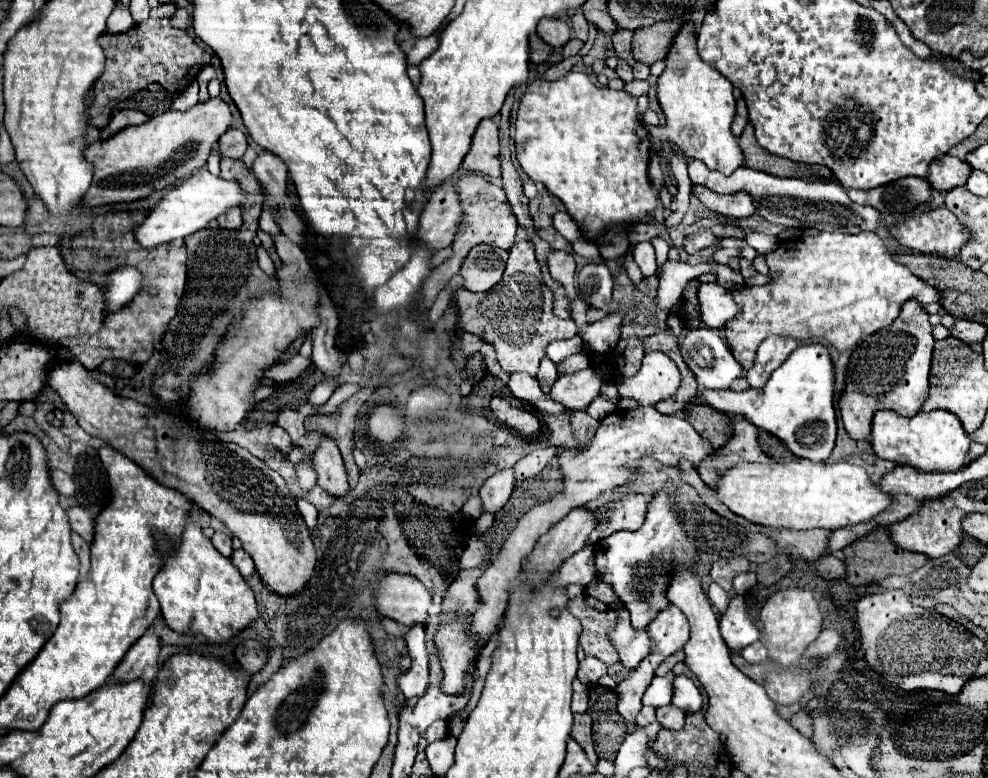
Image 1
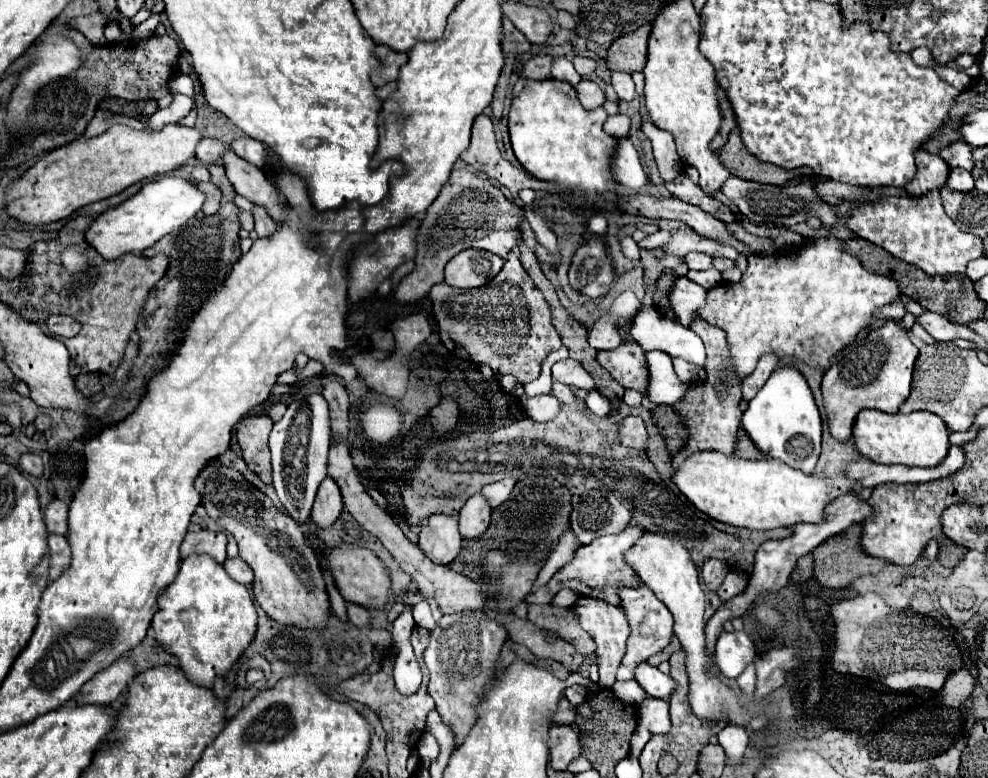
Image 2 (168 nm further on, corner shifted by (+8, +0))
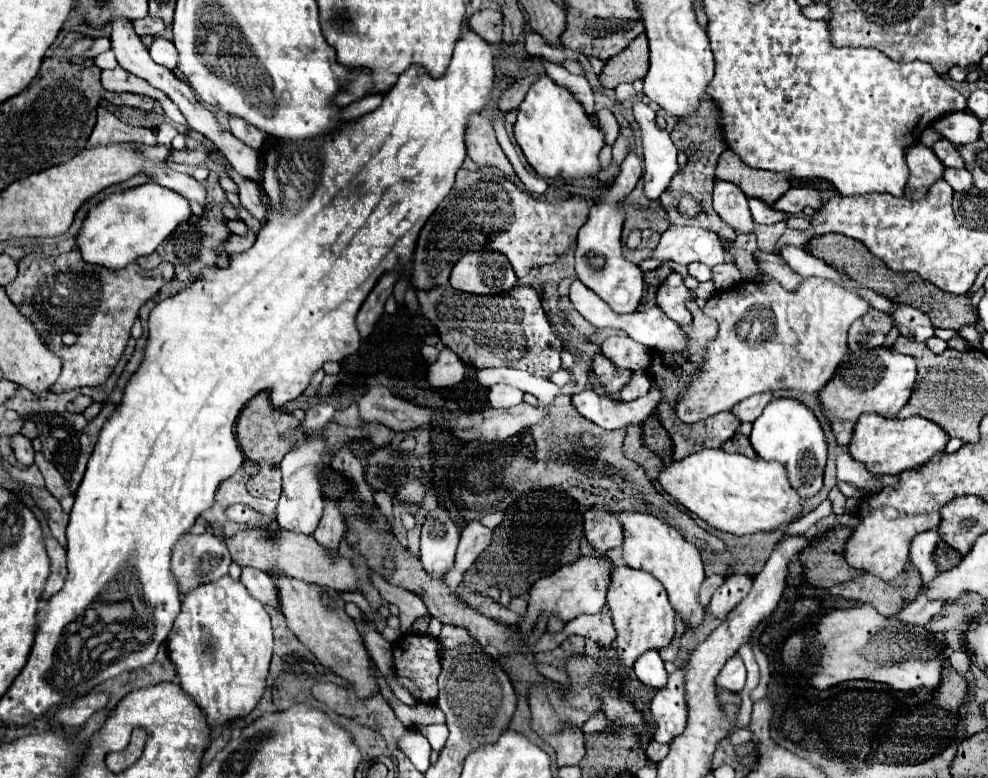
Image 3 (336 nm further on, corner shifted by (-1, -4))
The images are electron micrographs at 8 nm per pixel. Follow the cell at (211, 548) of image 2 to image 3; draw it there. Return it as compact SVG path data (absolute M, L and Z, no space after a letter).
M186 534L182 536L176 546L172 548L172 574L174 580L178 582L180 594L186 594L202 584L208 582L216 582L220 576L228 574L228 566L230 566L230 552L228 548L224 548L224 540L214 536L214 534L202 534L202 536L194 536L194 534Z

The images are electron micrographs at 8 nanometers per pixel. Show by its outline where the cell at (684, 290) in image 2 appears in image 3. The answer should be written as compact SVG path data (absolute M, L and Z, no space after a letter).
M672 272L660 286L656 292L656 304L658 308L674 322L678 322L680 326L688 326L692 322L690 312L686 310L684 302L694 298L692 292L684 286L680 274Z

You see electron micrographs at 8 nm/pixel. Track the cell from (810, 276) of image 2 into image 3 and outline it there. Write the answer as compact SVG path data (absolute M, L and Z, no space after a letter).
M806 278L798 292L788 292L776 284L776 280L768 284L758 282L742 282L730 290L716 292L704 306L704 314L716 318L718 336L706 344L706 354L702 358L700 368L692 376L690 386L676 398L676 416L684 424L700 422L716 412L732 410L734 404L760 394L760 392L776 392L776 390L800 390L800 392L820 392L824 384L834 376L836 366L842 362L848 344L848 328L856 318L862 318L868 312L870 304L858 296L854 290L846 290L836 286L824 278Z

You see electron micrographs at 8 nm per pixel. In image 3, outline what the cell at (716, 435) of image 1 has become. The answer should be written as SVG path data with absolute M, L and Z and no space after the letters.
M648 416L642 424L642 438L644 438L644 446L648 450L652 450L664 466L672 464L672 440L668 436L668 432L664 432L664 428L660 428L660 422L656 420L656 416Z

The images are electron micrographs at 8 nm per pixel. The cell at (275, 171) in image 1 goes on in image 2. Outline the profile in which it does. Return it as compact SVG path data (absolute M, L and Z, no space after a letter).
M239 138L239 140L233 140L231 142L231 150L241 156L243 160L255 164L257 168L265 168L265 160L267 160L267 150L265 146L259 142L259 140L253 140L253 138Z

